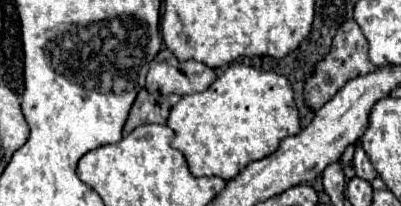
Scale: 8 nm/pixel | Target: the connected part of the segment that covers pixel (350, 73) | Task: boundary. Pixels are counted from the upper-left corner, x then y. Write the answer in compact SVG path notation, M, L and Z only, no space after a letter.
M347 20L343 22L343 26L339 28L337 36L333 38L333 44L331 44L331 52L327 56L323 56L315 68L313 68L313 74L305 80L305 102L307 106L315 112L319 110L323 104L327 104L349 80L357 78L359 74L369 74L377 70L377 66L369 64L369 58L367 58L367 38L363 36L361 28L357 26L355 20Z

